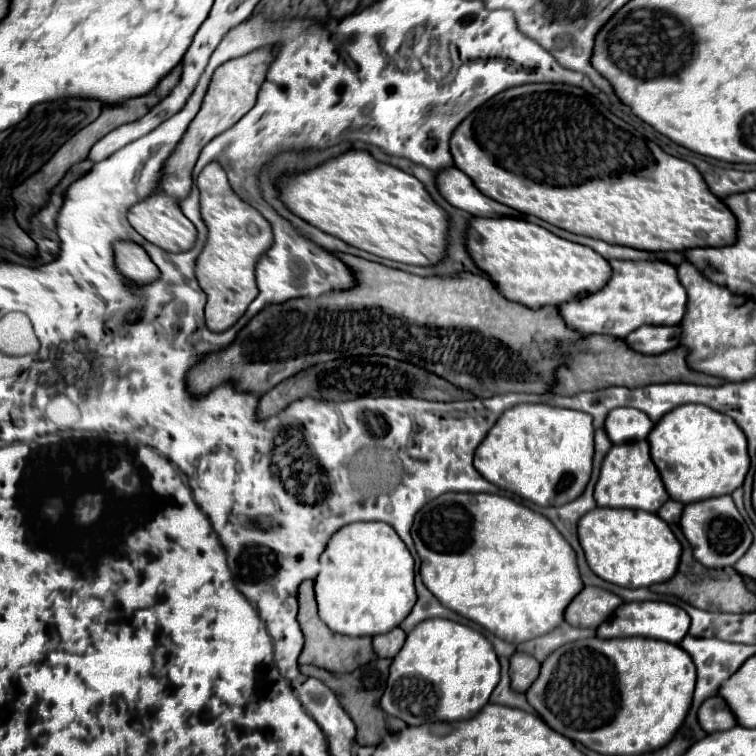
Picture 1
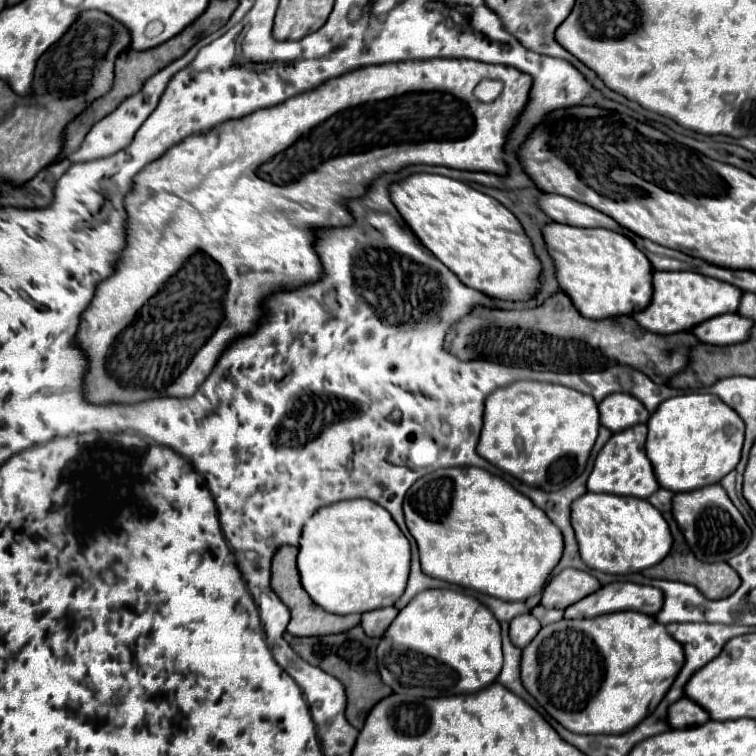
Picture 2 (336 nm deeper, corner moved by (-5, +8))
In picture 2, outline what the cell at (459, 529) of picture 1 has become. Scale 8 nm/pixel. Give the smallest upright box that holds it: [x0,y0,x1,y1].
[404,466,564,602]

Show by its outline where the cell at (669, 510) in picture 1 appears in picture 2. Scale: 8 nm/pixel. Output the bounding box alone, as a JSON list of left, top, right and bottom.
[648,488,674,512]

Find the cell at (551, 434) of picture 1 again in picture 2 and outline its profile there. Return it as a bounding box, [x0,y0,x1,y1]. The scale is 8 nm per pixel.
[476,380,599,490]

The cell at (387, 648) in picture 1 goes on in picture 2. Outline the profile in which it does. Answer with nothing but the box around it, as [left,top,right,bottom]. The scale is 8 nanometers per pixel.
[362,608,398,638]

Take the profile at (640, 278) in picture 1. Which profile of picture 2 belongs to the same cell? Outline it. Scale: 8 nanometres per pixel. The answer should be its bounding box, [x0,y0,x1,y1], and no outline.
[630,272,742,334]

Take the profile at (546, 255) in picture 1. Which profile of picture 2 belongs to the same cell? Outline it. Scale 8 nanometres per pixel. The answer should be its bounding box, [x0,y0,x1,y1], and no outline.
[542,224,652,320]

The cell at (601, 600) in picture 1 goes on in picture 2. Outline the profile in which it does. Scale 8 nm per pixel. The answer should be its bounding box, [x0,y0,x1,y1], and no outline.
[542,568,600,610]

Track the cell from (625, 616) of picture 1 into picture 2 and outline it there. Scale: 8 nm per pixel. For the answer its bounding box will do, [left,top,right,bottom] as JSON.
[564,582,664,618]

